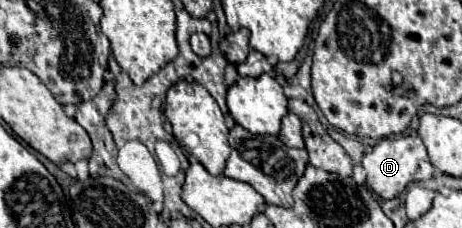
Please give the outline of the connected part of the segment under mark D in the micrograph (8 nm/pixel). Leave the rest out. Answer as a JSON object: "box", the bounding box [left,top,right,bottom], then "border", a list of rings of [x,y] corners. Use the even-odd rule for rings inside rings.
{"box":[362,135,434,199],"border":[[[400,135],[400,137],[394,137],[394,139],[382,139],[368,153],[364,153],[362,167],[366,171],[368,187],[376,195],[380,195],[382,199],[394,199],[406,189],[408,183],[426,181],[434,173],[434,167],[428,159],[426,147],[424,147],[422,139],[416,137],[416,135]]]}

